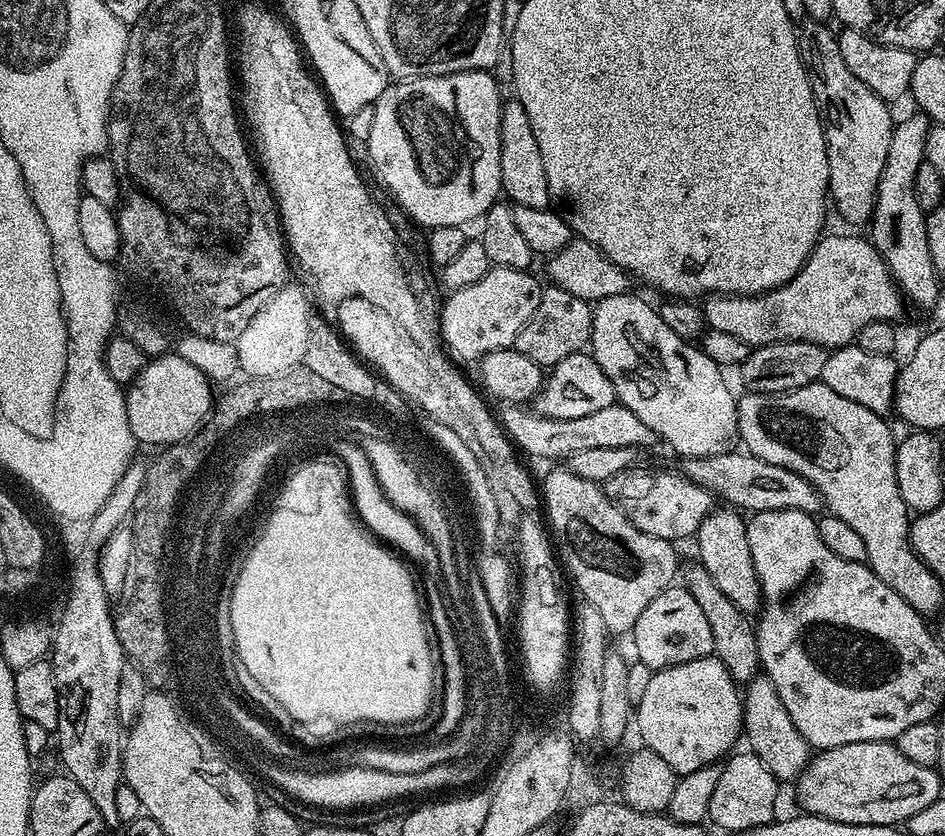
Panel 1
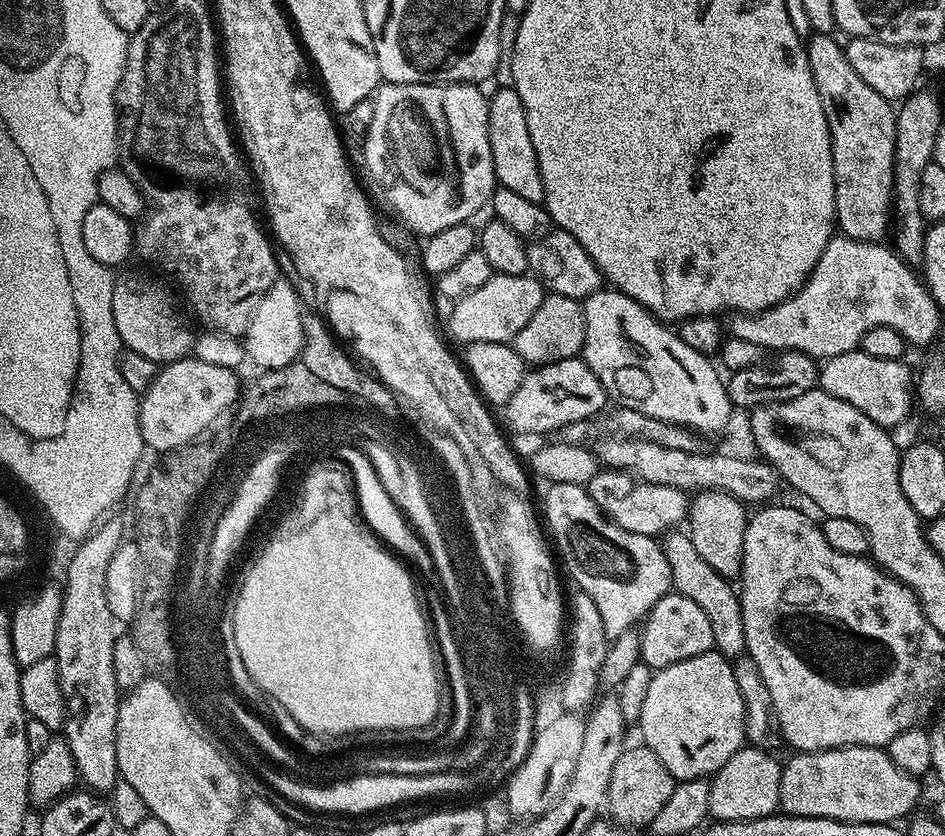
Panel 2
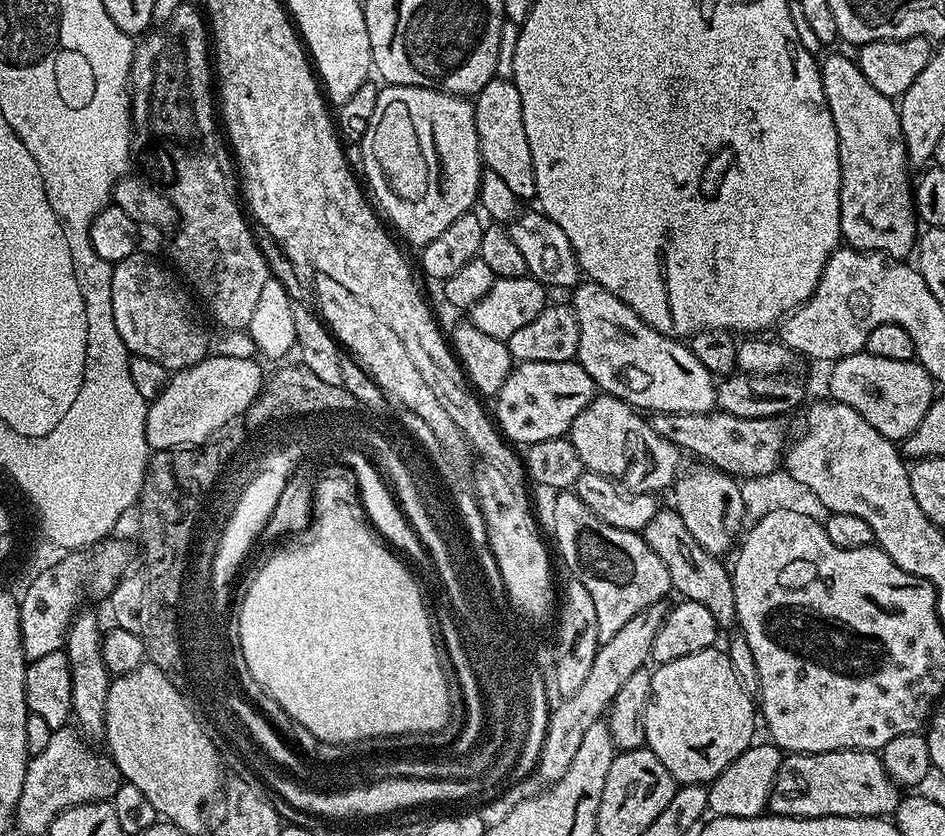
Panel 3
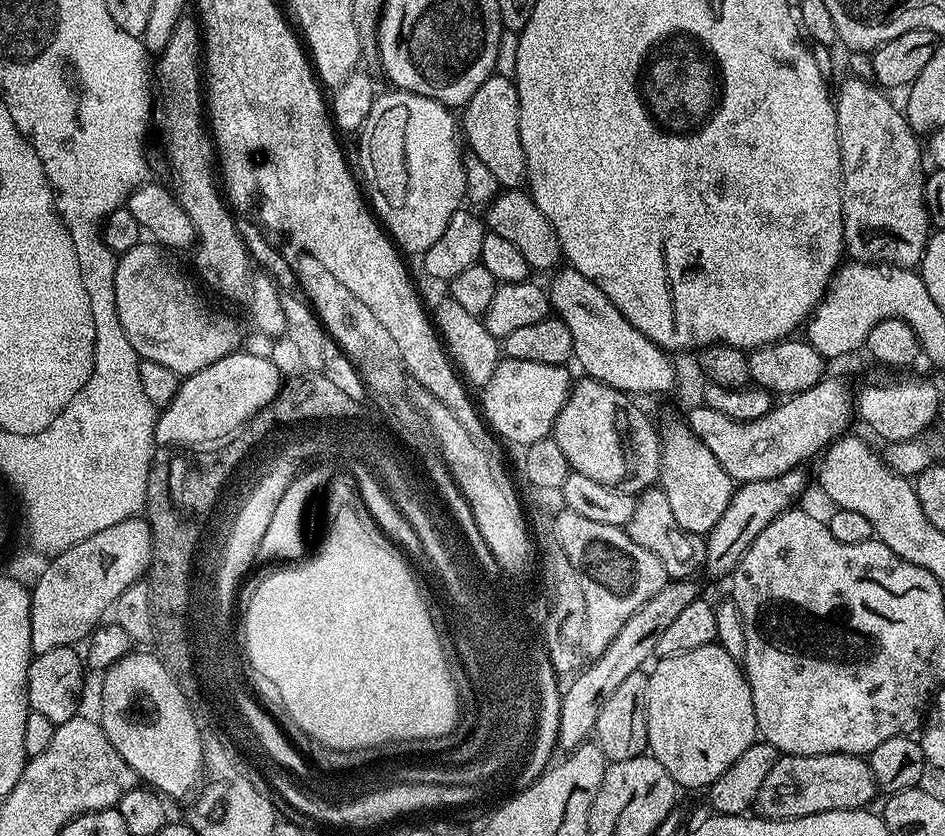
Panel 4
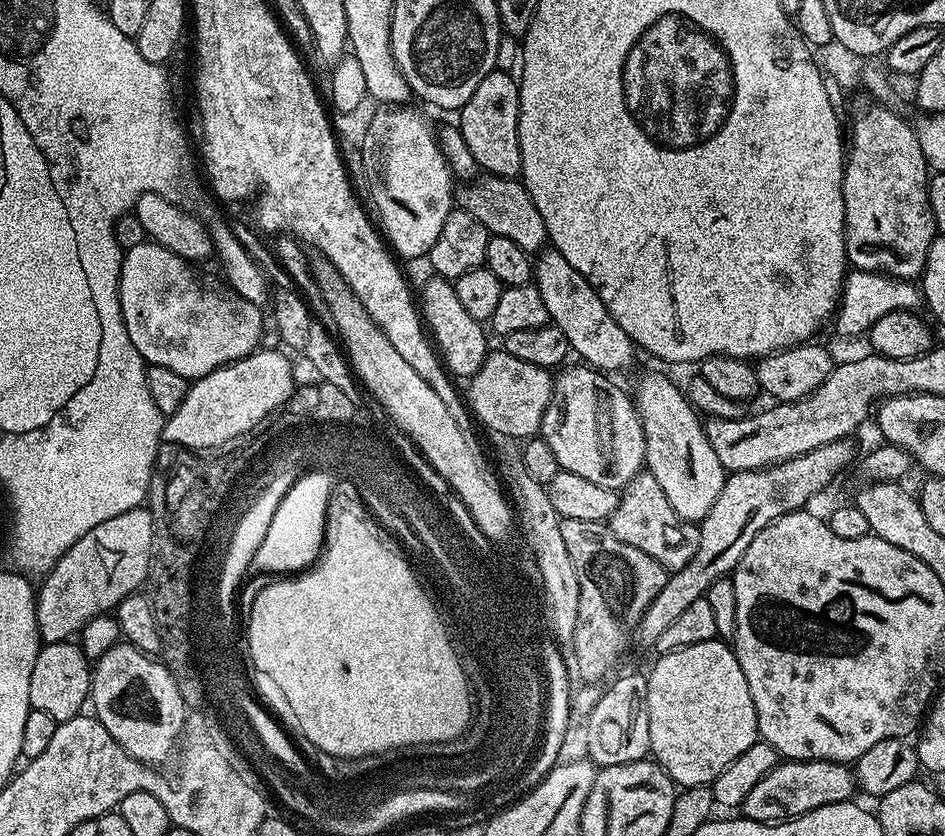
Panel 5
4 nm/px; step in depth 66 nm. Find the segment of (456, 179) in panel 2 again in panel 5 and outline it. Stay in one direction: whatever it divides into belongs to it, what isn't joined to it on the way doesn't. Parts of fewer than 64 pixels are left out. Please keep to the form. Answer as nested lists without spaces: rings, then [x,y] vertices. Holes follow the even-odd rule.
[[[384,106],[379,110],[381,112],[373,114],[372,121],[364,132],[364,148],[368,151],[364,156],[364,168],[368,172],[376,172],[372,196],[376,199],[377,210],[380,211],[379,227],[397,257],[405,256],[408,260],[416,260],[420,256],[421,259],[427,257],[434,242],[438,242],[438,233],[454,207],[454,173],[442,154],[437,133],[434,128],[432,132],[422,113],[415,112],[412,106]]]

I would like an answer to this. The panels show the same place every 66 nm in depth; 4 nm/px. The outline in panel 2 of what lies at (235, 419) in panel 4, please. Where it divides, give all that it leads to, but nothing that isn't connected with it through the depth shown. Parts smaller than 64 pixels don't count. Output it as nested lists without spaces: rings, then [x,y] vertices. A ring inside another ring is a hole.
[[[195,358],[175,360],[173,364],[165,364],[159,369],[150,382],[150,386],[140,396],[140,409],[138,410],[138,422],[140,433],[145,445],[153,453],[163,454],[189,442],[195,435],[202,435],[210,426],[215,425],[216,419],[237,403],[242,391],[242,381],[236,377],[237,373],[226,366],[210,366],[210,362],[202,362]]]

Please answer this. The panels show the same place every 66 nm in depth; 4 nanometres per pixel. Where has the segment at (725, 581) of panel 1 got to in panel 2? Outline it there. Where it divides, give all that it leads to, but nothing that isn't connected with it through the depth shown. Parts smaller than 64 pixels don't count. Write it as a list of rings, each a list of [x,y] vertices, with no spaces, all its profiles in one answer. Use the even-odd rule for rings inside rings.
[[[725,492],[695,493],[688,505],[688,536],[698,554],[702,554],[702,558],[706,558],[706,562],[710,562],[710,566],[714,566],[714,570],[718,570],[718,574],[722,574],[729,582],[735,581],[740,575],[749,515],[749,509],[741,500]]]

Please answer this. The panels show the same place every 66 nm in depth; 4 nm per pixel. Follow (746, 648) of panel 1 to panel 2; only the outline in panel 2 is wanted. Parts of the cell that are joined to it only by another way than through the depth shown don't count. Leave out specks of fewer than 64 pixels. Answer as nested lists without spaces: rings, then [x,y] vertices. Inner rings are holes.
[[[673,530],[663,533],[662,547],[666,562],[670,562],[672,588],[690,598],[690,602],[698,602],[698,606],[702,606],[702,611],[706,613],[706,618],[710,618],[715,651],[729,658],[745,655],[742,606],[737,589],[722,574],[718,574],[718,570],[714,570],[714,566],[710,566],[710,562],[706,562],[702,554],[698,554],[687,531]]]

